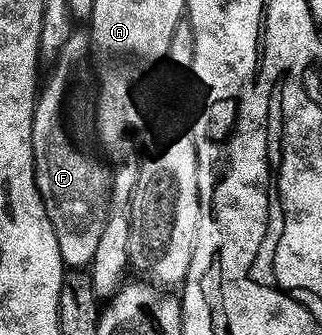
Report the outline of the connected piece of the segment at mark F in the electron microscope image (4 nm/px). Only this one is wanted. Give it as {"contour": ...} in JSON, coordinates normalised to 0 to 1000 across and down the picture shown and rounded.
{"contour":[[[230,93],[217,119],[196,137],[193,155],[180,161],[177,182],[161,194],[165,218],[152,242],[130,248],[121,263],[115,307],[102,313],[102,510],[115,528],[115,564],[140,606],[140,624],[152,642],[158,675],[171,687],[171,710],[183,734],[193,791],[227,806],[273,803],[276,788],[295,770],[295,746],[307,737],[307,707],[320,701],[320,675],[332,663],[339,606],[345,603],[345,549],[351,543],[351,490],[326,481],[314,442],[301,433],[301,310],[307,322],[307,239],[295,224],[292,194],[283,188],[283,122],[261,93]]]}

